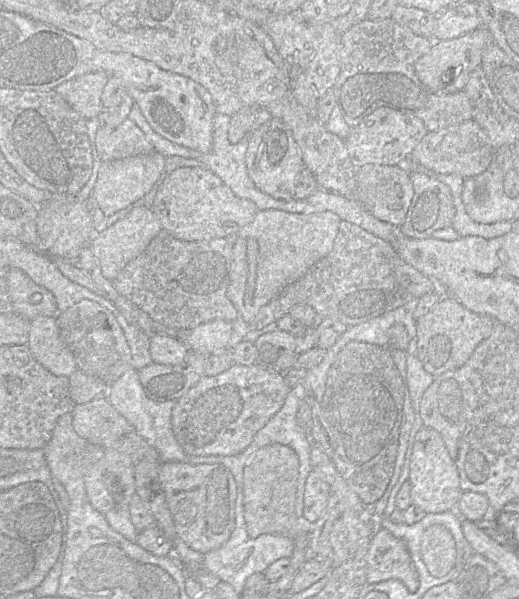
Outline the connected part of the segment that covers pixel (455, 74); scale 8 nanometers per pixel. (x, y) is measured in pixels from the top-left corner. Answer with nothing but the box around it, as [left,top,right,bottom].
[415,27,493,93]

